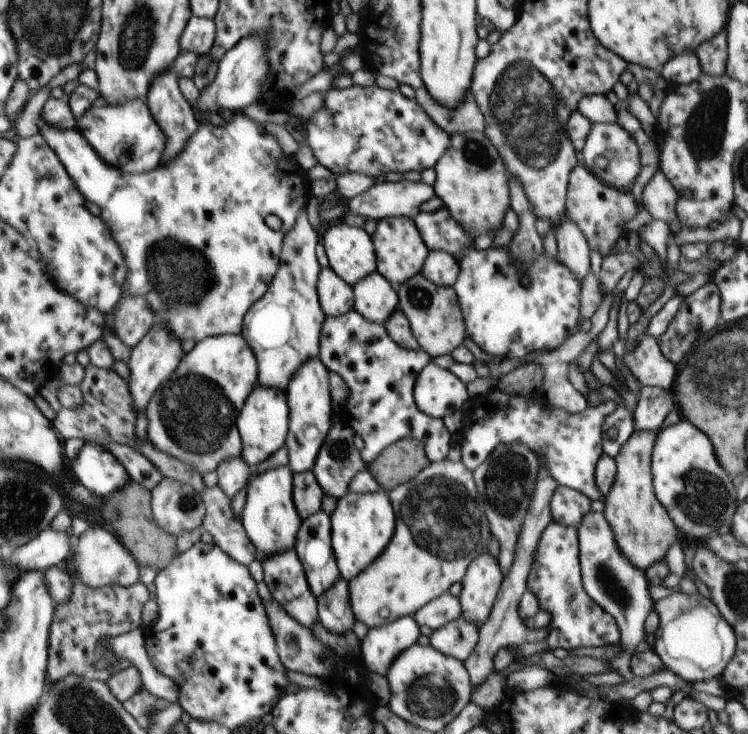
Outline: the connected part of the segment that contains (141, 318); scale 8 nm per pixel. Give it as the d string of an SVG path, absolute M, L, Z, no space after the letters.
M122 296L112 314L115 318L112 332L131 350L143 340L154 324L154 312L142 296Z

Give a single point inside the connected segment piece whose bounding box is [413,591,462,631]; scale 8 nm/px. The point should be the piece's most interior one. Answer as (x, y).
(446, 608)

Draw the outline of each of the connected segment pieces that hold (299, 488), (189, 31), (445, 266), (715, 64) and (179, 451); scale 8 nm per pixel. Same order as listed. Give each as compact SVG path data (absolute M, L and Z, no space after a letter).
M313 471L293 473L293 501L302 520L321 510L324 495Z
M192 16L180 40L182 51L206 55L215 45L217 30L214 19Z
M430 251L421 274L441 287L453 287L460 272L459 262L446 251Z
M721 30L710 41L703 42L695 52L703 72L708 75L719 77L725 74L728 58L726 33L726 30Z
M242 333L203 338L153 392L146 408L148 440L158 450L192 465L202 476L216 470L227 458L241 457L237 413L257 384L257 358Z

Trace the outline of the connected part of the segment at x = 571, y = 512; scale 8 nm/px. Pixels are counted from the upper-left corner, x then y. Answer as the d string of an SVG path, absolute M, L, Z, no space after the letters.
M558 485L553 493L554 496L550 501L553 520L577 530L580 521L592 511L590 498L577 490L562 485Z

